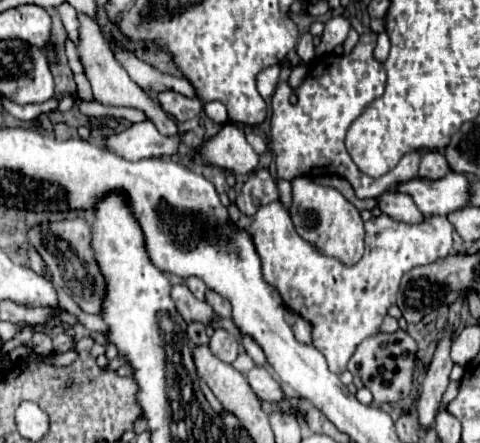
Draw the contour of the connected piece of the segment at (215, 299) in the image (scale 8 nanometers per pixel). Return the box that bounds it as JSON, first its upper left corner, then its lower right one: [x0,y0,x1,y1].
[204,290,232,318]

